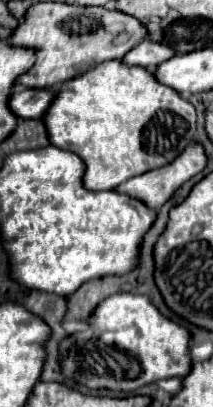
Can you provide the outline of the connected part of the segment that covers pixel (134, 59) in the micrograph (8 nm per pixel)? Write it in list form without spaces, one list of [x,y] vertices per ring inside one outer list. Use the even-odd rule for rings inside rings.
[[[144,40],[144,42],[136,44],[136,46],[124,56],[124,62],[126,62],[126,64],[144,66],[144,68],[156,68],[160,62],[170,60],[174,54],[176,54],[176,52],[170,50],[168,46],[162,46],[162,44],[158,44],[158,42]]]

